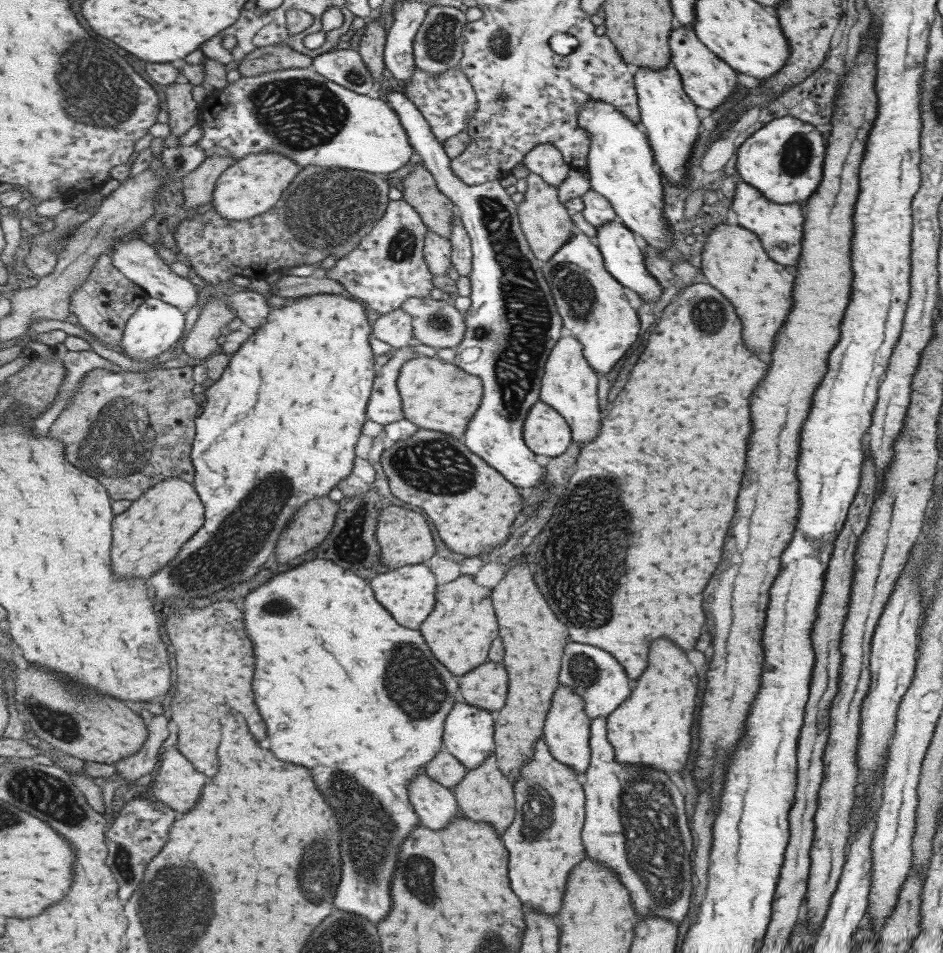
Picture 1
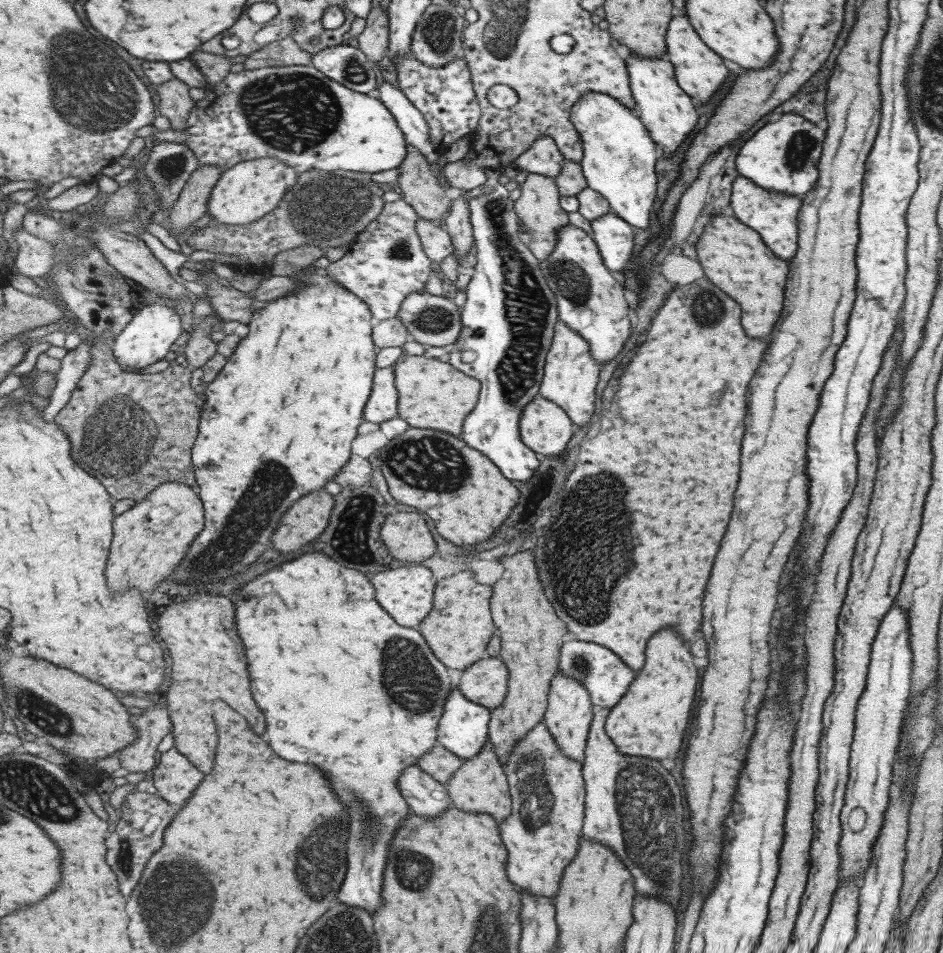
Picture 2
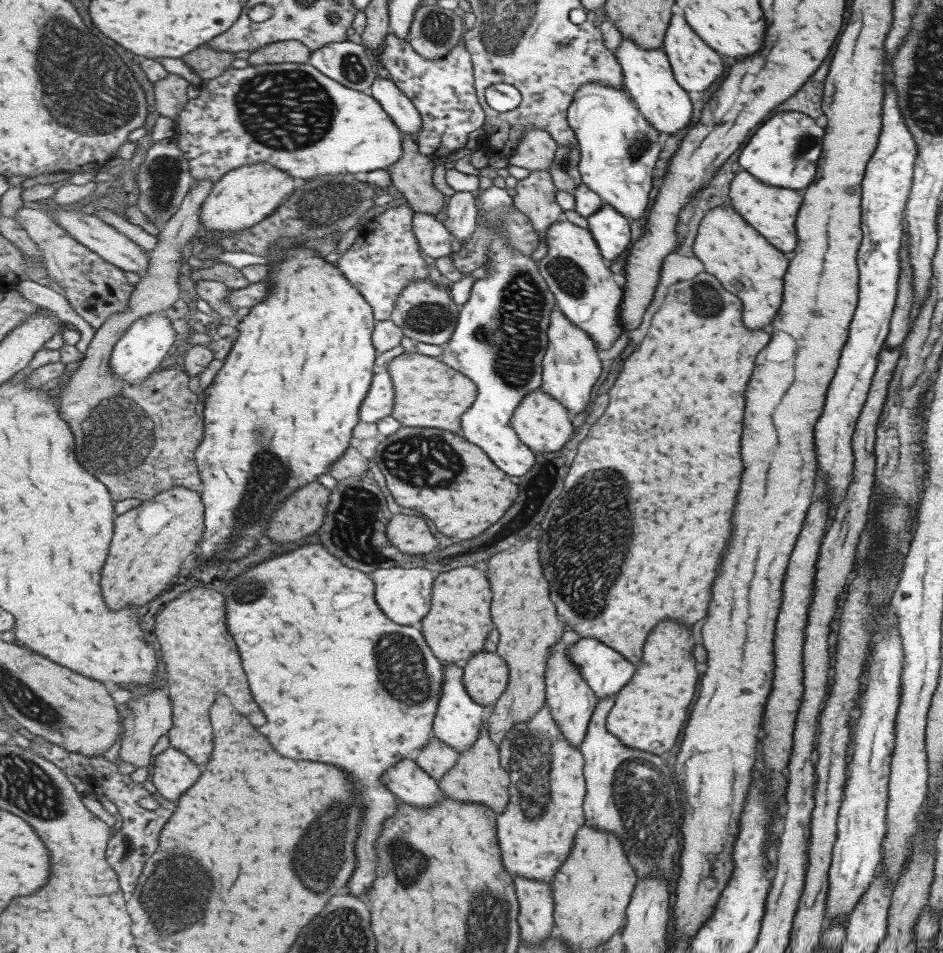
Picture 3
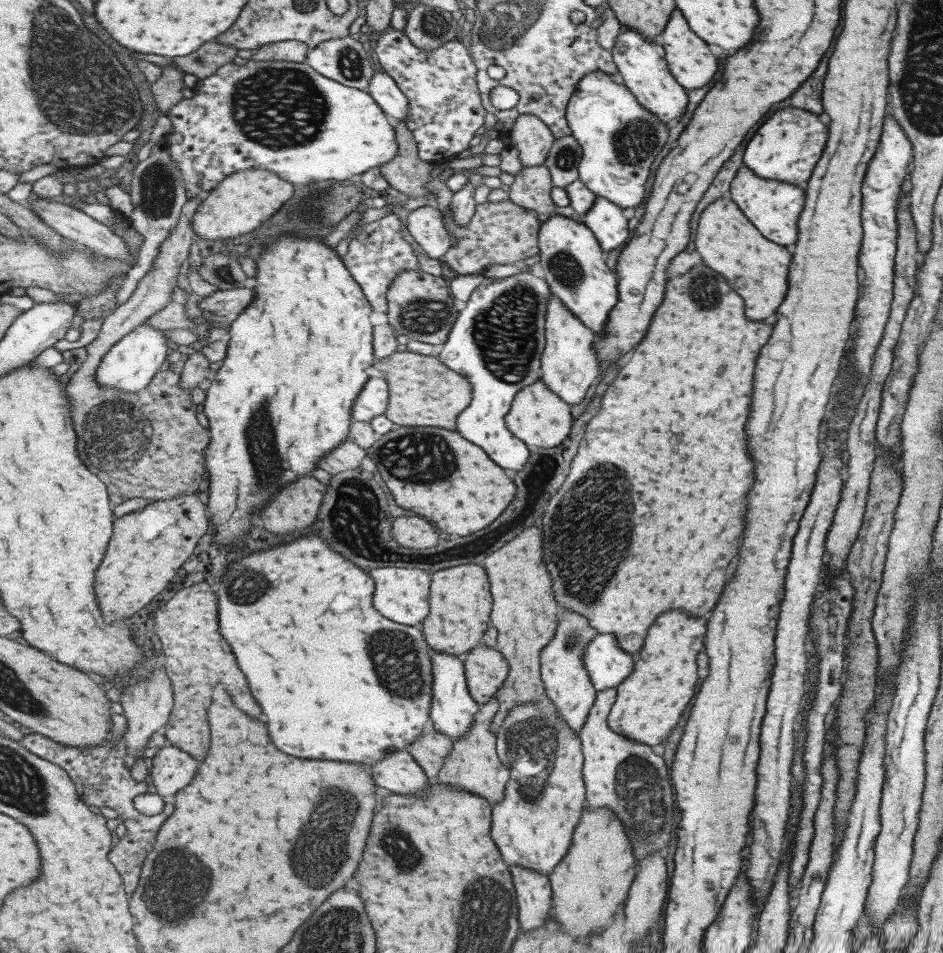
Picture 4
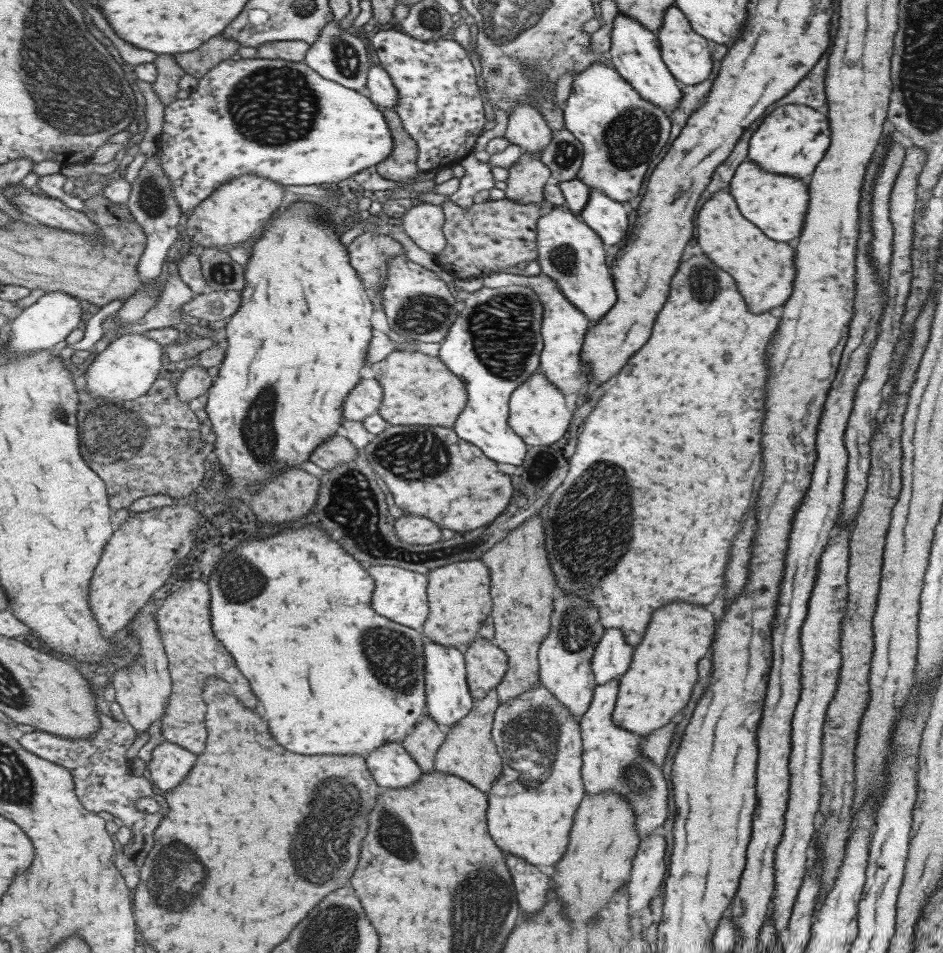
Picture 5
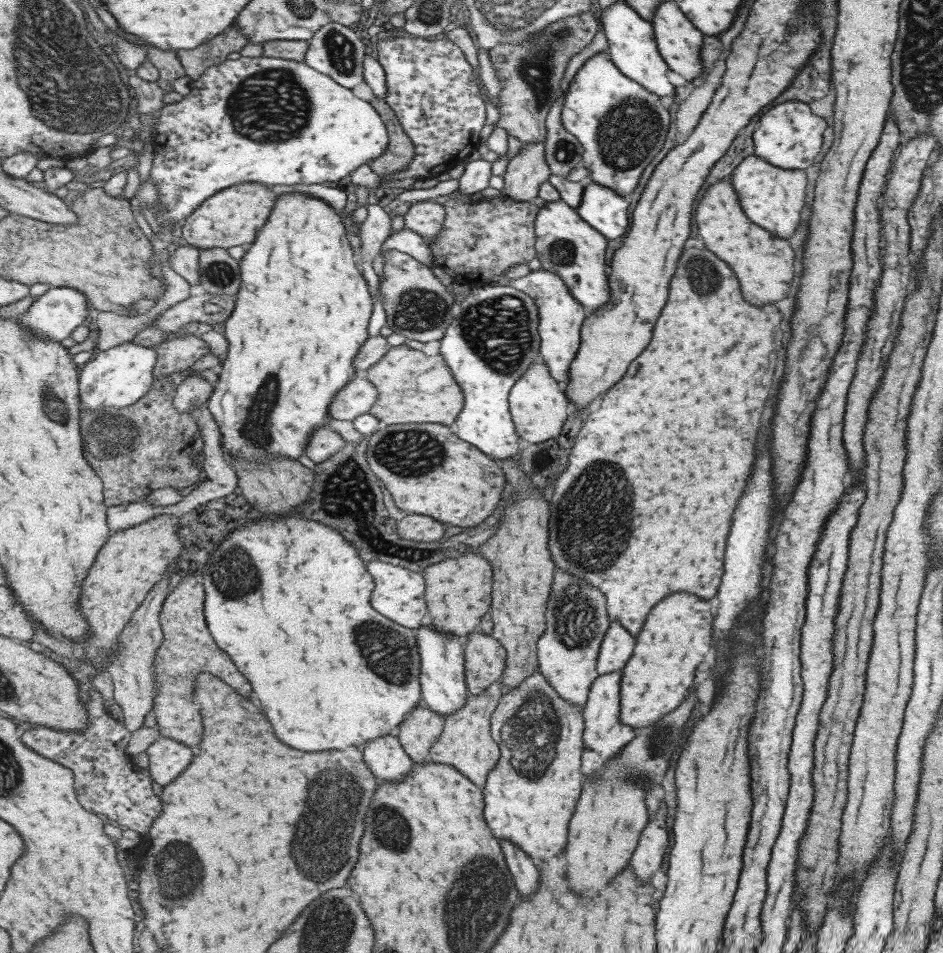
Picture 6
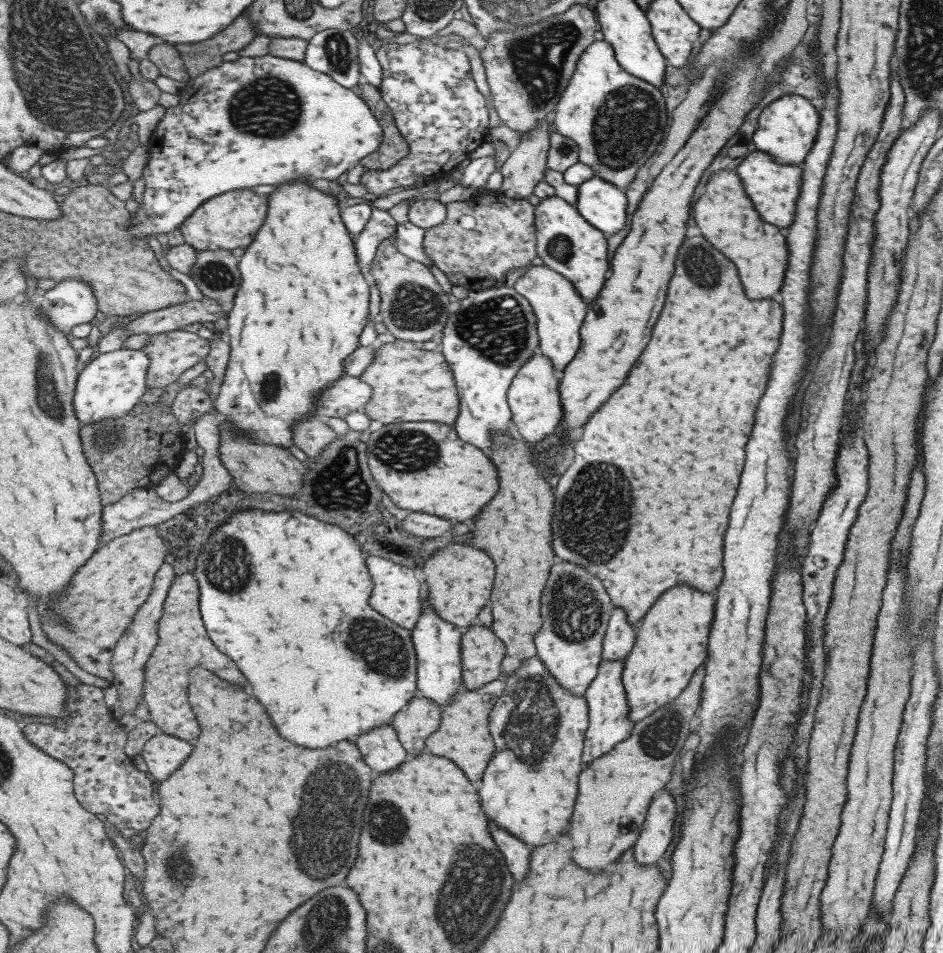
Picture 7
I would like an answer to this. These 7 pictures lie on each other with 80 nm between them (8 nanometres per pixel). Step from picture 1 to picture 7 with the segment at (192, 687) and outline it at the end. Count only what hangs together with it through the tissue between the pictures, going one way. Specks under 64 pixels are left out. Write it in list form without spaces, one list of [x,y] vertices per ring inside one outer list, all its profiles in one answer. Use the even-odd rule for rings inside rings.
[[[195,574],[178,575],[166,599],[164,615],[158,622],[160,641],[155,647],[154,654],[151,655],[150,662],[146,664],[147,682],[144,701],[148,705],[151,720],[158,726],[160,732],[179,736],[183,740],[195,740],[201,734],[201,726],[189,704],[189,684],[185,682],[189,670],[193,666],[203,664],[215,670],[225,680],[241,686],[247,682],[247,678],[237,668],[235,660],[231,660],[211,642],[205,630],[201,612],[201,592],[199,592],[199,583]]]

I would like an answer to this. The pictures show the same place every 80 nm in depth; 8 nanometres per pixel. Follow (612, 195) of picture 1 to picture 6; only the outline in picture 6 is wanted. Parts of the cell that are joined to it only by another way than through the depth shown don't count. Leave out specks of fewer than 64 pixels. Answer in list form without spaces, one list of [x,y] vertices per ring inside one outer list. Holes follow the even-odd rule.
[[[599,51],[588,56],[581,67],[575,72],[574,77],[567,86],[567,90],[564,92],[560,110],[559,118],[561,126],[569,134],[572,134],[582,147],[581,164],[589,171],[587,181],[610,188],[611,192],[615,192],[619,197],[628,198],[628,195],[630,195],[636,187],[637,180],[639,179],[643,168],[645,168],[645,166],[649,164],[651,158],[659,152],[662,148],[665,137],[667,137],[666,134],[668,132],[670,120],[666,102],[663,102],[656,94],[649,92],[646,88],[643,88],[640,84],[637,84],[637,82],[627,78],[622,72],[619,72],[619,69],[609,60],[607,51]]]

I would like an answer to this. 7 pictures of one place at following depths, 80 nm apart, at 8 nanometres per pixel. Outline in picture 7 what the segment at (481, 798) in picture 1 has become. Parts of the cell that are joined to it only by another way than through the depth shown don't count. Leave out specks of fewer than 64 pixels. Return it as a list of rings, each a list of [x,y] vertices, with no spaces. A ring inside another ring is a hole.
[[[499,678],[479,690],[463,688],[455,699],[442,709],[440,729],[437,730],[437,733],[431,734],[426,742],[427,751],[454,760],[455,764],[458,764],[477,785],[480,785],[487,767],[490,766],[490,760],[494,758],[495,742],[489,732],[489,718],[491,718],[489,714],[502,697],[505,688],[505,682]]]

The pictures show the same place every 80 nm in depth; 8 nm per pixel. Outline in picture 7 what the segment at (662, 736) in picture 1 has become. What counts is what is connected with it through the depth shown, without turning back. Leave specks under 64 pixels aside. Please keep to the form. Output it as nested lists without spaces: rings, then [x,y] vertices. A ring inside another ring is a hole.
[[[683,584],[669,588],[647,610],[639,630],[635,630],[632,649],[623,660],[621,682],[627,698],[631,722],[673,702],[687,687],[697,666],[704,664],[707,632],[713,618],[713,596]]]

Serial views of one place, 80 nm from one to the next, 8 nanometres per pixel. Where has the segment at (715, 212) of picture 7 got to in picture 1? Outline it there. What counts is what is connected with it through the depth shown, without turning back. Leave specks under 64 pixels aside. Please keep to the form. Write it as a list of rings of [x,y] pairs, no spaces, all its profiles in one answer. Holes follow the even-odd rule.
[[[719,224],[706,236],[702,246],[700,271],[715,290],[719,290],[735,308],[741,320],[741,338],[751,352],[769,354],[773,336],[786,323],[792,305],[793,273],[767,257],[760,240],[739,226]]]

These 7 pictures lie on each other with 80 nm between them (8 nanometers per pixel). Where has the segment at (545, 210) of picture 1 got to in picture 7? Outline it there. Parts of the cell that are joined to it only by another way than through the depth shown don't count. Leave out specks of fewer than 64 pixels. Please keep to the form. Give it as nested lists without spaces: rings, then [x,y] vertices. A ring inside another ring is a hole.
[[[549,118],[538,122],[538,126],[533,131],[520,135],[517,147],[509,153],[498,171],[502,176],[502,183],[498,192],[503,192],[503,196],[515,197],[515,200],[526,199],[534,194],[534,188],[543,181],[547,170],[546,156],[549,154],[550,133]]]

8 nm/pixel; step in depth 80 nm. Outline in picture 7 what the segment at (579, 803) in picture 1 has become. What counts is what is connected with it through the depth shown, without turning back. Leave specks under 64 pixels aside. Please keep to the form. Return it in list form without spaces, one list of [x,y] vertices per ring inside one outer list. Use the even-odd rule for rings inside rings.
[[[536,656],[525,660],[513,676],[500,676],[499,680],[505,682],[506,688],[502,692],[502,697],[491,709],[491,714],[489,714],[489,716],[491,716],[491,718],[489,718],[489,732],[491,732],[493,742],[495,742],[494,758],[490,760],[490,766],[487,767],[486,774],[481,780],[478,791],[480,792],[483,809],[487,813],[489,820],[495,821],[502,829],[507,828],[507,830],[511,830],[511,834],[515,834],[517,838],[525,840],[525,844],[527,844],[529,848],[533,848],[533,846],[543,846],[543,844],[549,844],[553,838],[557,838],[557,836],[563,832],[563,828],[565,828],[567,822],[569,822],[573,804],[575,804],[573,800],[575,800],[575,796],[577,796],[578,774],[581,772],[583,765],[581,762],[583,738],[588,725],[586,702],[584,696],[575,698],[575,696],[567,694],[563,688],[559,688],[558,682],[547,672],[546,665]]]

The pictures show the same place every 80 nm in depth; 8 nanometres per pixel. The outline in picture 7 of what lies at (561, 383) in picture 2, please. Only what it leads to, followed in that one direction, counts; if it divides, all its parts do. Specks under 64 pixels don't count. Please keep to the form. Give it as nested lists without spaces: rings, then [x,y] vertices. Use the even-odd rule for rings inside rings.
[[[543,265],[525,268],[524,274],[514,282],[513,290],[531,305],[538,320],[540,353],[562,372],[579,348],[580,327],[588,308],[587,302],[577,294],[569,280]]]

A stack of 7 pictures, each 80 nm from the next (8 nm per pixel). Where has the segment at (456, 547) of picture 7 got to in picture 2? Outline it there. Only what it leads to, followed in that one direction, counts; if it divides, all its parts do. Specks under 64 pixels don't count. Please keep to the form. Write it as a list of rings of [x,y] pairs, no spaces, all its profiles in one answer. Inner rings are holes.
[[[469,568],[449,578],[439,580],[435,590],[434,608],[419,626],[430,647],[434,649],[439,660],[449,668],[465,671],[477,660],[483,658],[487,644],[491,642],[495,628],[492,615],[492,596],[494,587],[479,584],[475,580],[475,572]]]

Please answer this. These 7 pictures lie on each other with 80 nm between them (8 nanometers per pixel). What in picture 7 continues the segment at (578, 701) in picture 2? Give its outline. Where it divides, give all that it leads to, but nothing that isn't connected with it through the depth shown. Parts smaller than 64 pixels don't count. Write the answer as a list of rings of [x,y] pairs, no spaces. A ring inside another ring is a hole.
[[[557,562],[555,568],[551,568],[551,584],[547,584],[547,592],[543,592],[543,632],[534,636],[534,647],[539,648],[536,657],[546,665],[559,688],[575,698],[584,696],[587,686],[597,675],[611,608],[601,582],[583,568],[577,568],[571,562]]]

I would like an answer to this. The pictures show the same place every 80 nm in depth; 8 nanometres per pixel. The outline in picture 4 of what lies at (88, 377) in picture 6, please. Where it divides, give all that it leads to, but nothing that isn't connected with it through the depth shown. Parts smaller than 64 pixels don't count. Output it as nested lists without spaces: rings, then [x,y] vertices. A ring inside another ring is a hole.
[[[144,322],[135,328],[129,335],[117,342],[113,348],[109,349],[102,363],[99,365],[96,379],[100,386],[105,388],[118,388],[123,392],[139,392],[146,390],[152,383],[163,362],[167,360],[170,351],[169,347],[174,347],[167,338],[163,336],[161,329],[155,329]]]

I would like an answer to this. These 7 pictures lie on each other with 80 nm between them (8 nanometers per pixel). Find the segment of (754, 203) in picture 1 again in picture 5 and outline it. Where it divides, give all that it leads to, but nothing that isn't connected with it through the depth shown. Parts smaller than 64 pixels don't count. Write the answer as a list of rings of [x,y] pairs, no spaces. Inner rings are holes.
[[[746,158],[736,166],[727,189],[743,218],[759,228],[768,239],[787,243],[800,235],[809,198],[808,185],[800,178],[764,171]]]

